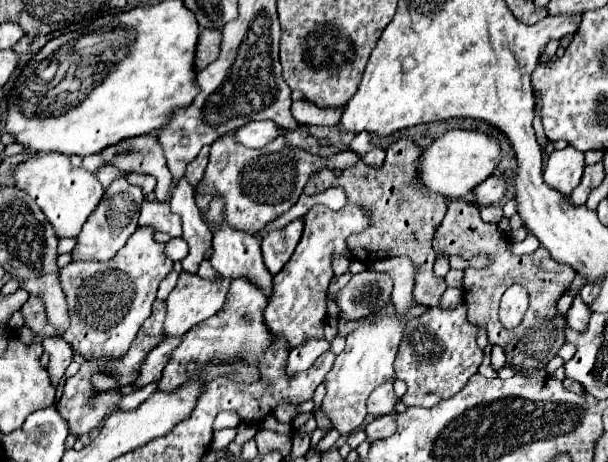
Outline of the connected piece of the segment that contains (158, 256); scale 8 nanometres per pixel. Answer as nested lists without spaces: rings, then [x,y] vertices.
[[[138,228],[126,242],[118,254],[108,262],[72,262],[62,268],[60,282],[68,296],[68,312],[72,316],[72,324],[68,332],[64,332],[64,340],[82,356],[82,358],[122,358],[132,340],[136,338],[142,322],[150,316],[152,302],[156,300],[156,292],[160,282],[172,272],[172,260],[164,256],[164,244],[154,242],[152,228]]]

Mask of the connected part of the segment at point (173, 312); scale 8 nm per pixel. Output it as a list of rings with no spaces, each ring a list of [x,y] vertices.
[[[184,272],[178,278],[176,288],[170,292],[168,300],[166,300],[166,320],[164,320],[164,336],[166,338],[180,338],[184,336],[190,328],[198,326],[202,320],[210,318],[212,314],[216,314],[222,304],[224,304],[224,296],[228,292],[228,278],[220,278],[220,280],[202,280],[200,276],[184,276]]]

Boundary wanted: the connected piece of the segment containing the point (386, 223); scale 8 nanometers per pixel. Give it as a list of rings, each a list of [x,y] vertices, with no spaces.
[[[402,138],[386,150],[386,160],[380,170],[372,172],[372,168],[368,168],[364,162],[356,162],[354,166],[342,170],[340,178],[334,176],[332,170],[320,170],[312,178],[312,182],[304,188],[304,194],[314,196],[328,188],[342,186],[348,202],[360,206],[370,218],[370,226],[364,232],[352,234],[346,240],[352,258],[364,264],[374,264],[378,258],[388,258],[388,256],[412,258],[412,262],[418,268],[414,288],[420,288],[420,292],[426,292],[426,300],[430,308],[440,302],[440,296],[446,290],[444,280],[436,278],[432,272],[432,266],[436,260],[436,254],[432,250],[432,236],[436,228],[440,226],[448,204],[446,200],[440,200],[440,196],[432,196],[432,192],[424,192],[424,188],[416,188],[414,172],[416,172],[416,160],[420,158],[420,152],[422,150],[414,144],[414,140]]]

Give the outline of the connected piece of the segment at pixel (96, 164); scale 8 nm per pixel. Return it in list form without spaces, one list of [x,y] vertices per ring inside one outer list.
[[[94,154],[94,156],[86,156],[86,158],[82,160],[82,166],[84,166],[86,170],[90,170],[92,174],[96,174],[102,166],[106,166],[106,160],[104,160],[100,154]]]

